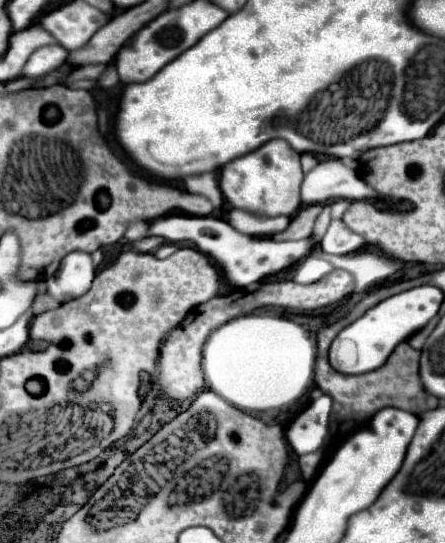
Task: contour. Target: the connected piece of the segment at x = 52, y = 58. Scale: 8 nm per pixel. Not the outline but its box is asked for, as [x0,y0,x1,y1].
[22,46,68,78]

